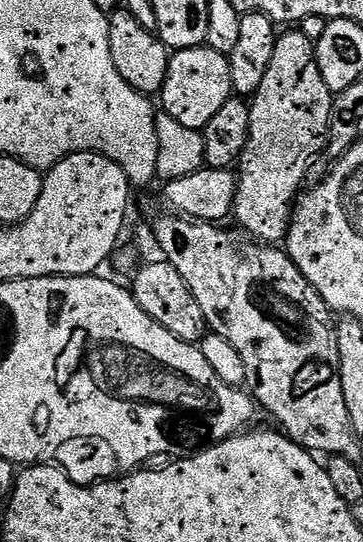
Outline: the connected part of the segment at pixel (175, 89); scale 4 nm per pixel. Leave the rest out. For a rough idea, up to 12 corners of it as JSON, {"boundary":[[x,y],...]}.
{"boundary":[[170,54],[164,114],[204,131],[234,95],[227,55]]}

